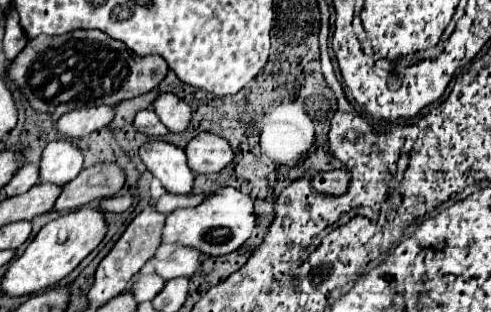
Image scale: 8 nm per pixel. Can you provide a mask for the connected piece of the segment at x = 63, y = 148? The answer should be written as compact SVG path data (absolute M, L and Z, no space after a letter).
M57 140L49 142L41 158L41 180L65 186L83 168L83 154L77 144Z

